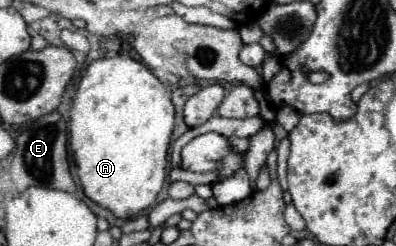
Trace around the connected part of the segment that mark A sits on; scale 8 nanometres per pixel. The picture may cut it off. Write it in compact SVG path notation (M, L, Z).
M118 53L114 57L96 59L86 67L74 86L71 83L67 86L58 109L69 109L68 160L70 165L76 165L75 173L84 187L86 197L124 219L136 217L148 209L156 201L156 195L166 179L166 155L174 129L174 105L158 77L144 63L130 55Z

